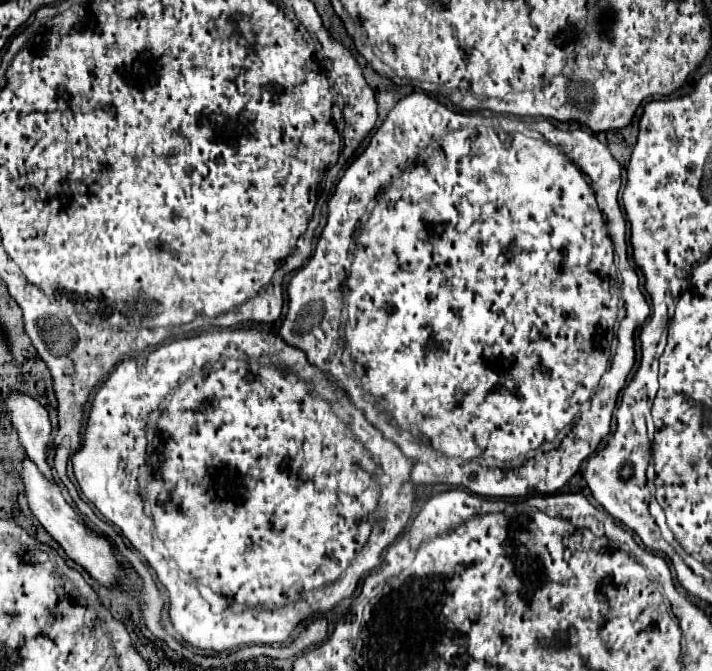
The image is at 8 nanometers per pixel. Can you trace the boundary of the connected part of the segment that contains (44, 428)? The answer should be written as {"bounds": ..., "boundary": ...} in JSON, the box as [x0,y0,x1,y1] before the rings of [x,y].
{"bounds":[5,391,51,479],"boundary":[[[11,391],[5,399],[5,411],[19,435],[21,445],[25,447],[27,457],[31,457],[31,461],[39,465],[41,473],[51,479],[51,469],[45,461],[45,447],[49,443],[51,433],[47,409],[29,395]]]}

